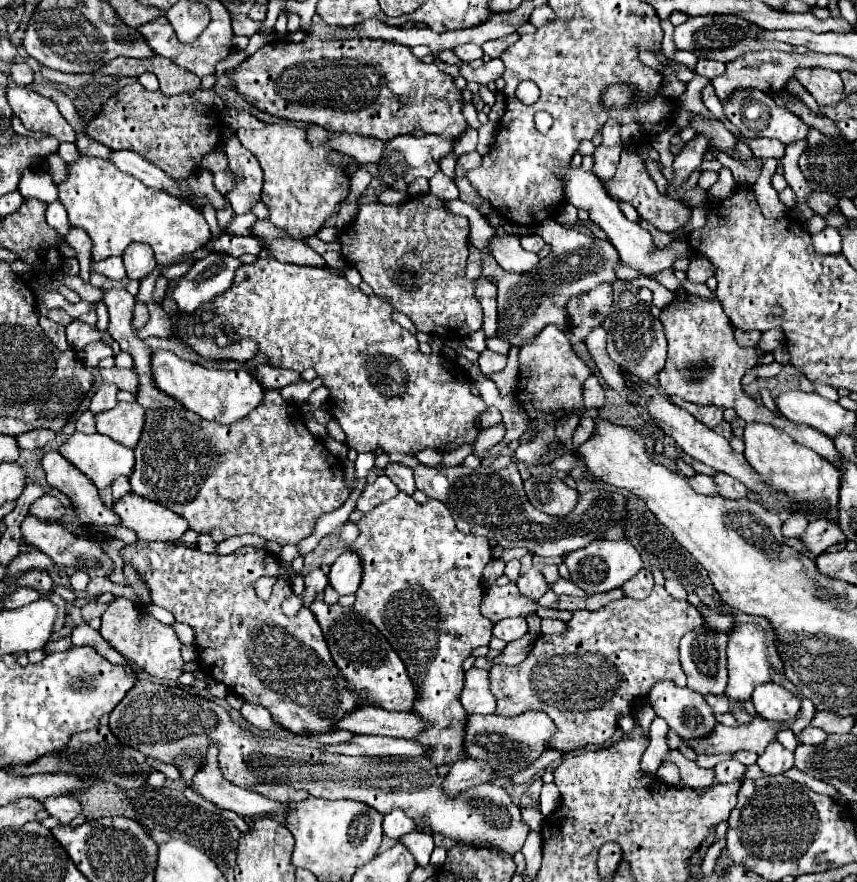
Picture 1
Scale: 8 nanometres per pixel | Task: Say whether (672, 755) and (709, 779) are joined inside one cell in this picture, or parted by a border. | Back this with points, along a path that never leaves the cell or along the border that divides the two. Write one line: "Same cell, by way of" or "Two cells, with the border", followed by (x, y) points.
Same cell, by way of (691, 768)

